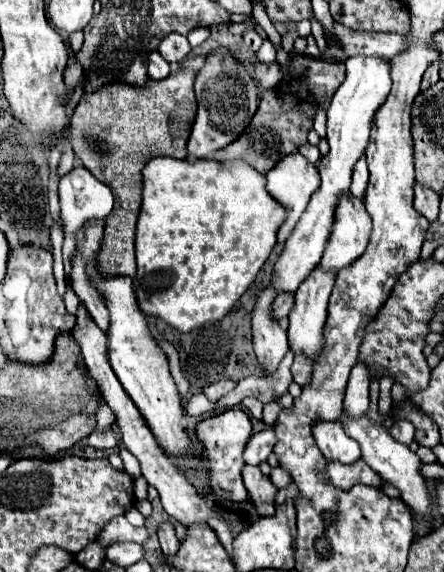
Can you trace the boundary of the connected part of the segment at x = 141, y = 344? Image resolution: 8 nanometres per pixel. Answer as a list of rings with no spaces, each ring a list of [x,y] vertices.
[[[101,220],[99,222],[89,222],[83,228],[83,246],[77,246],[77,250],[83,254],[83,258],[87,262],[87,272],[91,276],[93,286],[101,294],[105,294],[105,302],[107,302],[107,308],[109,308],[109,314],[111,314],[111,326],[109,326],[109,332],[107,332],[109,362],[111,362],[119,382],[123,384],[125,392],[131,396],[131,400],[135,402],[139,412],[143,412],[149,428],[153,430],[153,434],[157,438],[157,442],[165,448],[165,452],[171,458],[175,458],[181,450],[191,446],[187,432],[179,426],[179,422],[183,418],[183,406],[181,406],[181,400],[179,400],[179,392],[177,392],[177,386],[171,378],[167,356],[157,346],[157,342],[153,340],[143,312],[139,312],[139,306],[137,306],[135,294],[133,294],[131,278],[117,276],[117,278],[105,280],[97,274],[95,256],[97,256],[99,246],[101,246],[103,226],[105,224]]]

